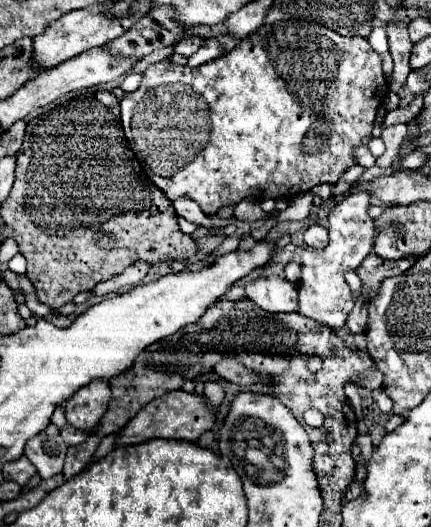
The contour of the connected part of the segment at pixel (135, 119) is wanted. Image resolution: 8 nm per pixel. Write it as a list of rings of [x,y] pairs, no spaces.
[[[290,22],[290,26],[266,24],[266,26],[260,26],[258,32],[242,38],[240,44],[234,50],[230,50],[228,54],[224,54],[222,58],[208,62],[200,68],[178,66],[170,60],[162,60],[158,64],[152,64],[144,72],[140,88],[136,92],[124,94],[124,98],[120,100],[120,112],[122,112],[120,120],[122,120],[126,140],[134,152],[134,156],[140,160],[142,170],[148,176],[148,180],[154,186],[158,186],[170,202],[174,202],[176,198],[188,196],[190,200],[198,202],[200,208],[208,216],[214,216],[222,206],[238,204],[240,200],[248,198],[248,196],[254,196],[260,200],[264,200],[264,198],[292,198],[298,192],[304,194],[318,184],[334,184],[342,176],[342,172],[354,164],[352,148],[358,144],[370,142],[370,138],[372,138],[370,130],[374,126],[376,112],[382,106],[386,94],[388,94],[388,82],[386,82],[384,72],[382,72],[382,58],[380,58],[380,54],[376,54],[376,50],[372,50],[372,46],[368,44],[366,38],[362,38],[362,36],[340,36],[322,24],[310,24],[310,22]]]

